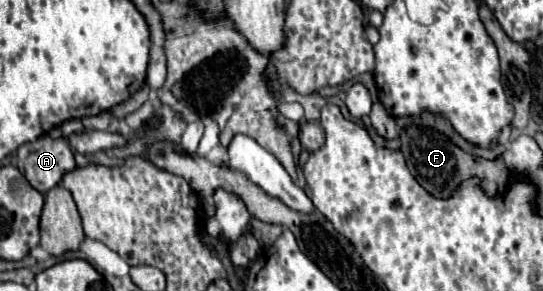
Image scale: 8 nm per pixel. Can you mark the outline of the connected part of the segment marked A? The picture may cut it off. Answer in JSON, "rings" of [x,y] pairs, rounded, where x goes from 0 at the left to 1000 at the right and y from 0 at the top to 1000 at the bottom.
{"rings":[[[125,412],[114,426],[114,474],[99,481],[85,460],[66,488],[52,488],[33,509],[33,584],[66,653],[85,667],[114,625],[118,598],[140,577],[136,529],[125,495],[125,460],[151,440],[155,433],[147,412]]]}

